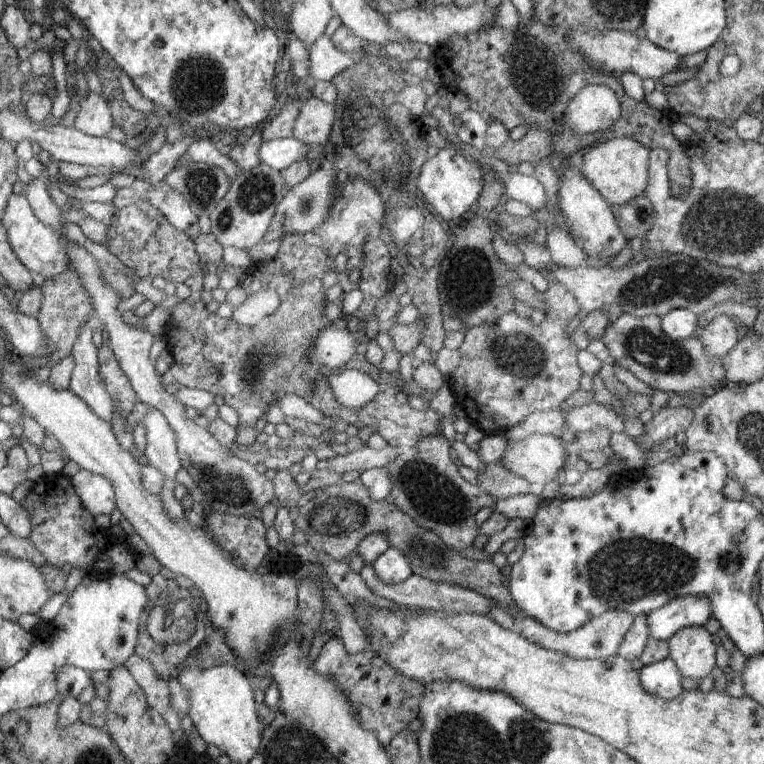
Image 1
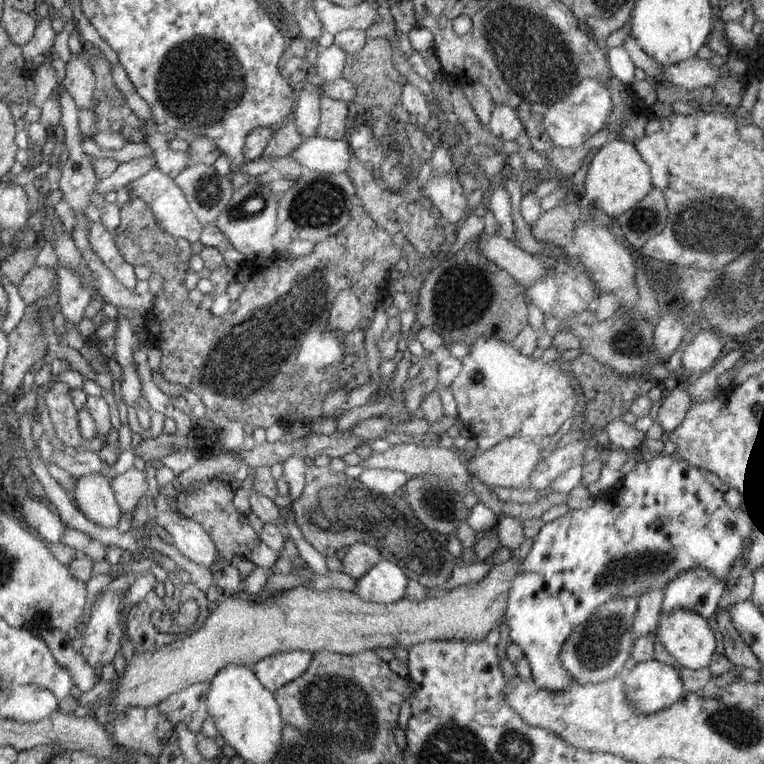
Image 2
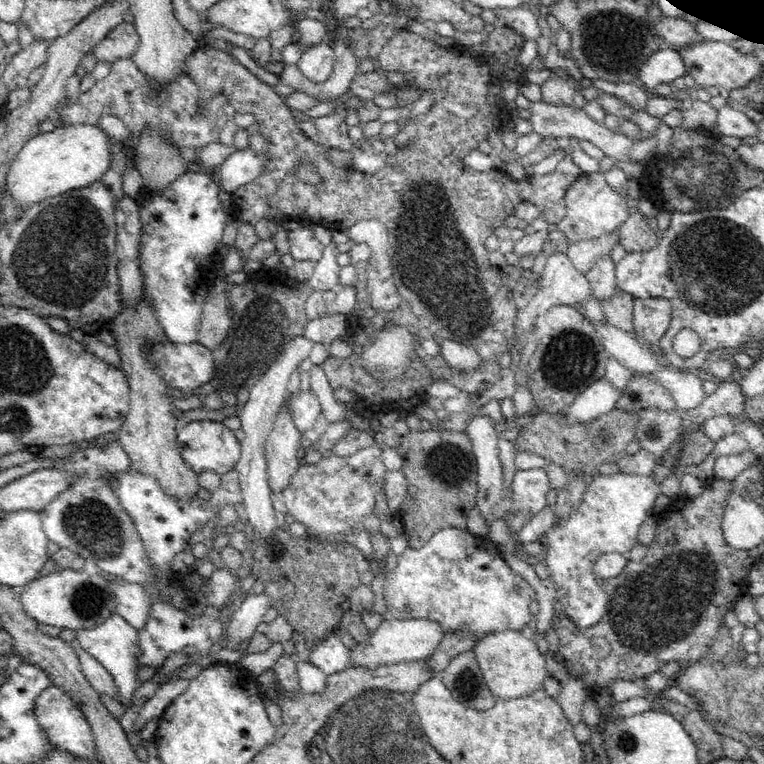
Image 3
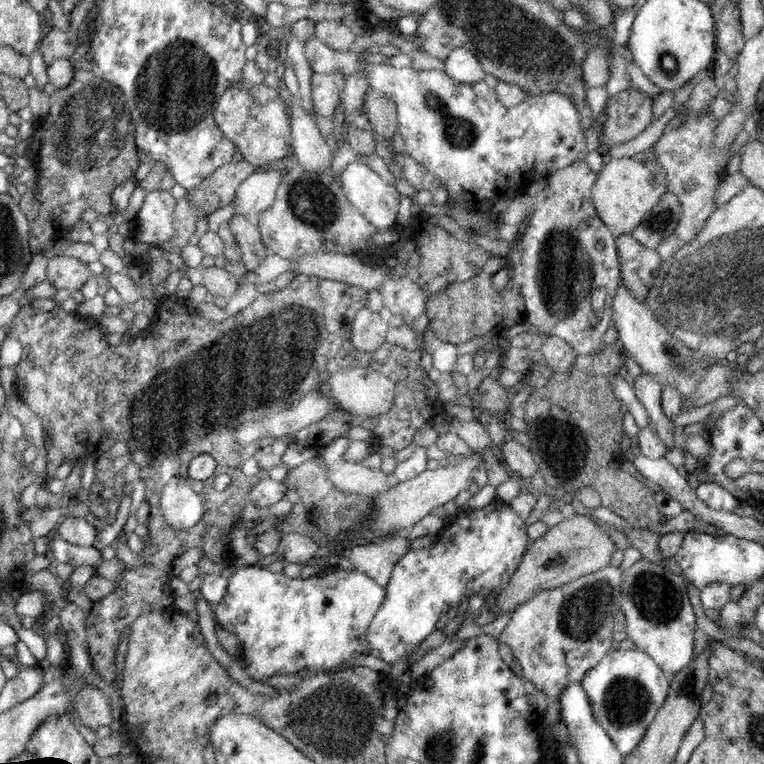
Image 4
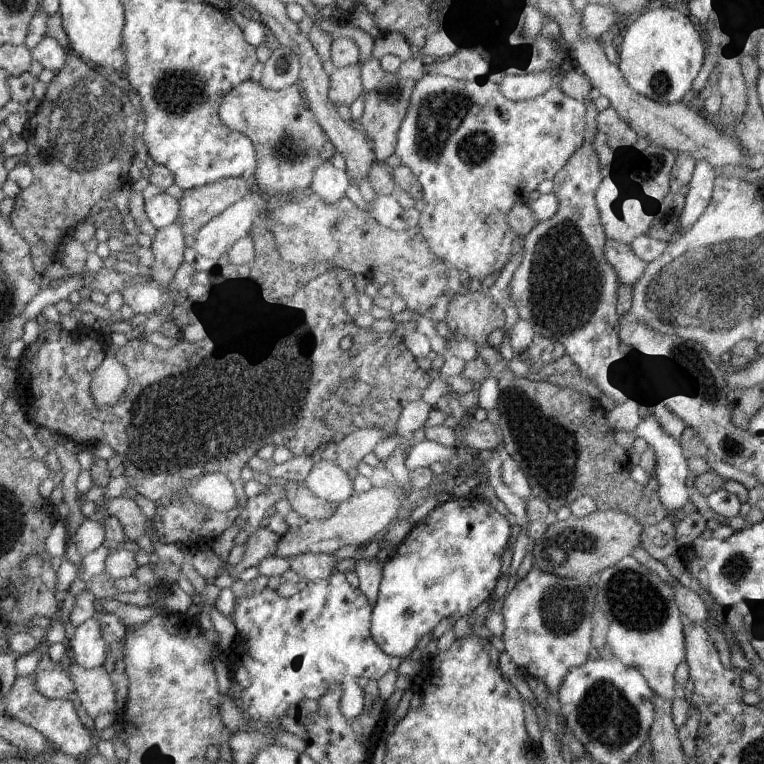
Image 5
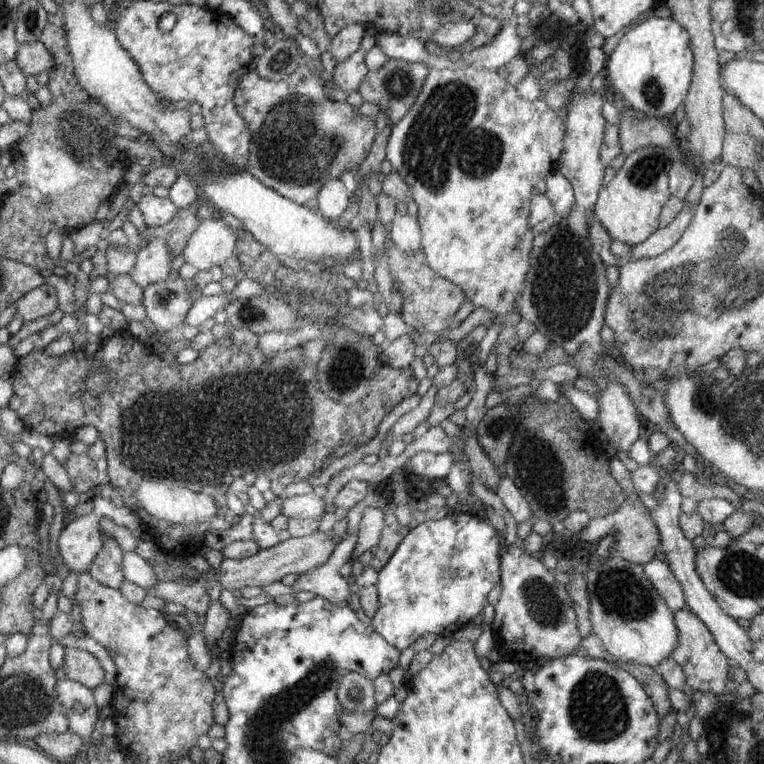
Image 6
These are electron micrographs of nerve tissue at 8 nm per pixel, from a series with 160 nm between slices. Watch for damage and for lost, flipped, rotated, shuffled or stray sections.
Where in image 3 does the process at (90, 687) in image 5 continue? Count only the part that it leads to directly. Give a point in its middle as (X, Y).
(120, 43)

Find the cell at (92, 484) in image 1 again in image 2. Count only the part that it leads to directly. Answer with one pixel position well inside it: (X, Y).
(95, 496)

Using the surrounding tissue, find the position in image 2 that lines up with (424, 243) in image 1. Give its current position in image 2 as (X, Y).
(425, 246)

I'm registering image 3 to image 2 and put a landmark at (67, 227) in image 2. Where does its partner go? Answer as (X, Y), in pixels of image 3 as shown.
(599, 119)

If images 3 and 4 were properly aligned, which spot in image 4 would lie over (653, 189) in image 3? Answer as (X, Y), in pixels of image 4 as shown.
(123, 168)

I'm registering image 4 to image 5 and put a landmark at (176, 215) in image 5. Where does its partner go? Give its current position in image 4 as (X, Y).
(171, 213)

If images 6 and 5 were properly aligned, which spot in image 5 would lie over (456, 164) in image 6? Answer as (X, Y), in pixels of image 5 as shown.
(455, 165)

